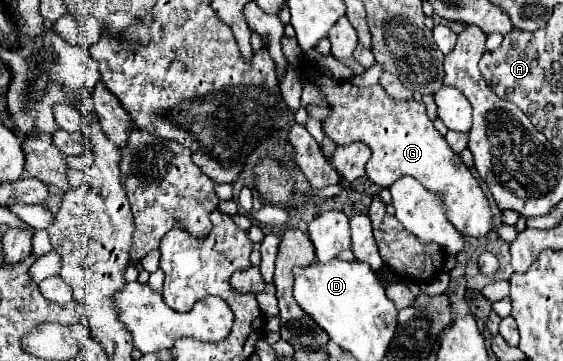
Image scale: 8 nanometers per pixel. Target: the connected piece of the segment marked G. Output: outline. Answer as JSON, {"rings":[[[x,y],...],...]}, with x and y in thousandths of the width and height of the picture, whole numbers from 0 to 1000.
{"rings":[[[538,158],[535,208],[542,224],[563,235],[563,247],[577,263],[588,319],[574,330],[574,363],[595,402],[620,402],[627,391],[645,391],[659,413],[659,440],[648,457],[648,490],[673,512],[698,512],[712,485],[737,490],[755,524],[783,540],[790,568],[794,612],[829,657],[861,657],[876,640],[869,557],[858,540],[851,501],[837,485],[833,463],[826,463],[815,440],[815,424],[801,418],[787,374],[780,374],[769,341],[758,330],[755,291],[748,280],[712,274],[698,280],[680,241],[634,241],[620,224],[595,224],[584,191],[567,191],[567,180],[549,180]]]}

